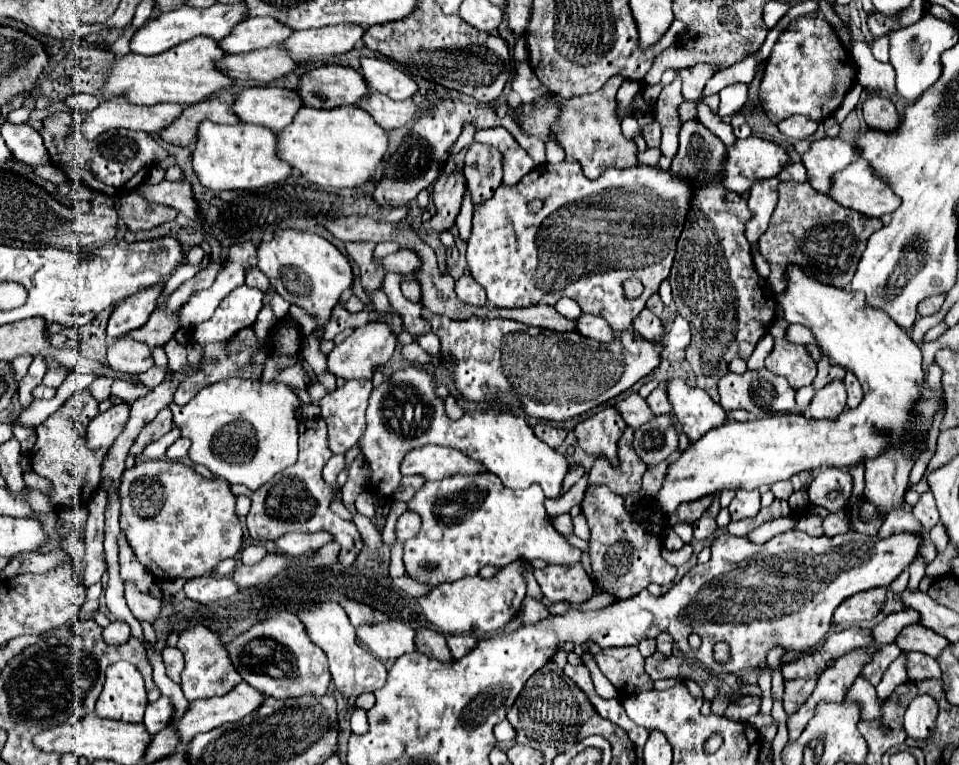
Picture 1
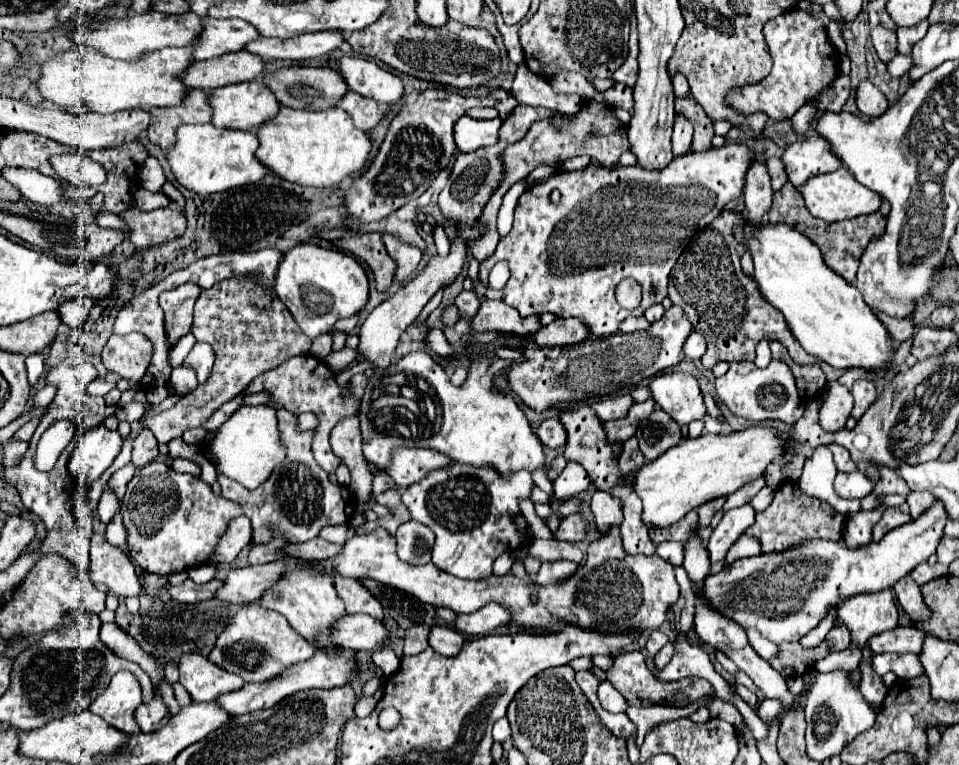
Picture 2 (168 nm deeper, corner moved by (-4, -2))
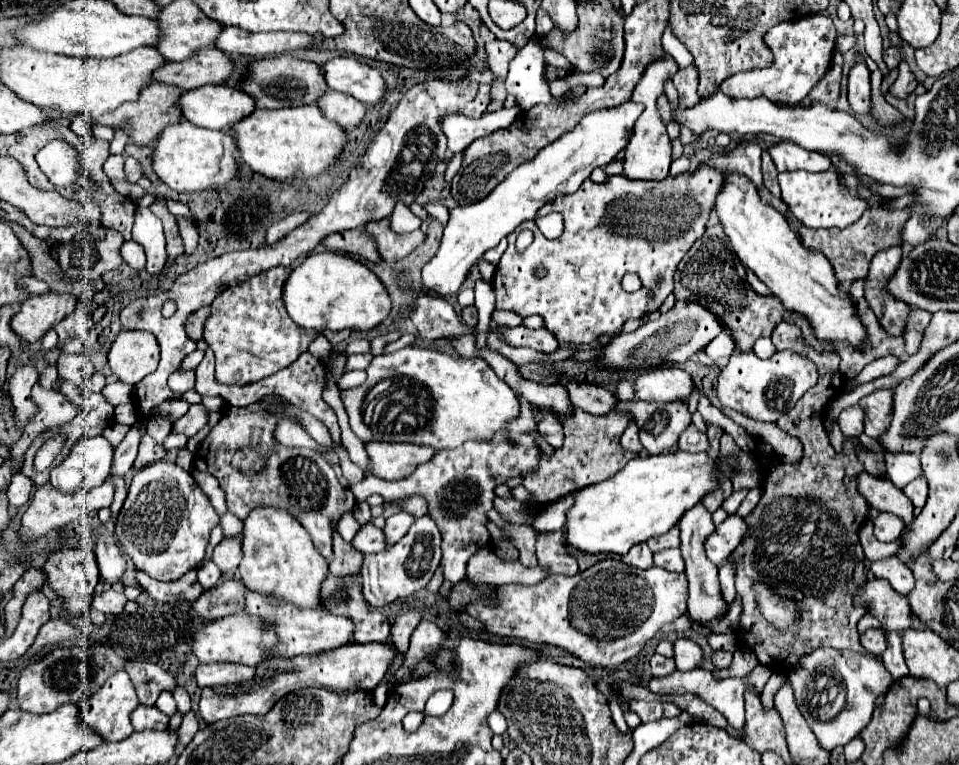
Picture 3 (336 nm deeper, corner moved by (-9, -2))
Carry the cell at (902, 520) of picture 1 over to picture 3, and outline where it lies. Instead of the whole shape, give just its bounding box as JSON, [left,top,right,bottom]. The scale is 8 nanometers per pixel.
[873,513,905,543]

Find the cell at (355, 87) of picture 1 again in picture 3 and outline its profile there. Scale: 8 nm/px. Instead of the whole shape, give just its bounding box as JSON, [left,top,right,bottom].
[241,55,327,109]

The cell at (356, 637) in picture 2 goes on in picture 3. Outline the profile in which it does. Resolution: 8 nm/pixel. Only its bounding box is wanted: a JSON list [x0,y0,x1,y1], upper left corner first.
[245,591,355,657]

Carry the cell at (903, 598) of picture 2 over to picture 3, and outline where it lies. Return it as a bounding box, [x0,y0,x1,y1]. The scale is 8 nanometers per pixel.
[871,557,915,595]

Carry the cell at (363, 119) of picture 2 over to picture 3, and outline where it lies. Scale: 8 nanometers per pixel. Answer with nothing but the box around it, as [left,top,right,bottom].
[319,91,367,129]

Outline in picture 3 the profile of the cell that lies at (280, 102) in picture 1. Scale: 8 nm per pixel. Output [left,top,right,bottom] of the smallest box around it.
[177,85,255,129]

